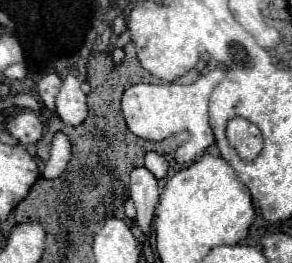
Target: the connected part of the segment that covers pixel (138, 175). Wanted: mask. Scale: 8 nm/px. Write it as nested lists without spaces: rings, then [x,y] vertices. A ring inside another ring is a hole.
[[[142,166],[134,168],[130,174],[130,200],[136,206],[136,224],[150,238],[150,224],[154,218],[154,210],[158,204],[158,180]]]

